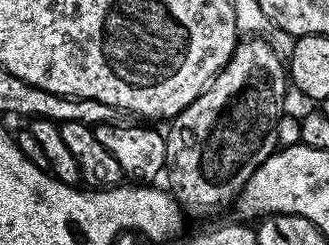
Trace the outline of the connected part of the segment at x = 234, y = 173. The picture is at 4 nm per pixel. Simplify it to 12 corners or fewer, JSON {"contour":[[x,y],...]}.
{"contour":[[245,37],[164,132],[171,194],[209,215],[278,150],[287,67]]}

